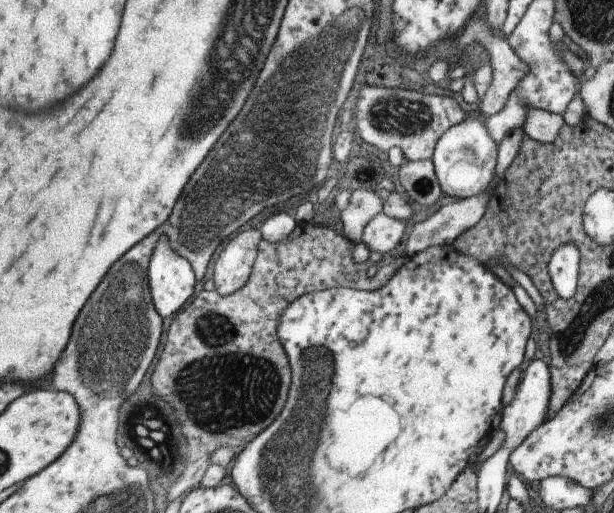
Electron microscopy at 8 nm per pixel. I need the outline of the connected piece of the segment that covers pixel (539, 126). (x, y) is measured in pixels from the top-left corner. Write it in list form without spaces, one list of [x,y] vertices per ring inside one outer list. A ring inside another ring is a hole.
[[[528,107],[522,129],[531,139],[539,143],[549,143],[557,136],[562,123],[563,118],[558,113]]]

